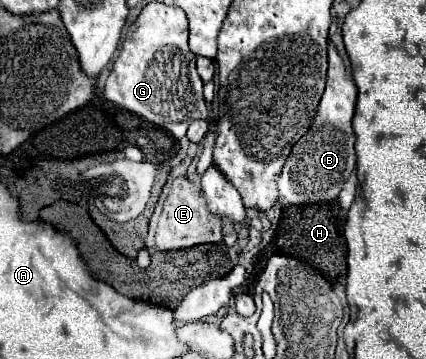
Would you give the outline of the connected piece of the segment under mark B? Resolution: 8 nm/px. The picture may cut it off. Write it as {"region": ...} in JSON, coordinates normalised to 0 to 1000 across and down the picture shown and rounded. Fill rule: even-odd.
{"region":[[[772,125],[772,198],[768,198],[768,237],[763,259],[749,281],[744,320],[716,370],[707,382],[650,499],[655,543],[683,565],[683,571],[721,571],[744,560],[782,560],[805,510],[819,499],[819,487],[833,476],[833,370],[824,359],[824,331],[833,315],[833,276],[838,276],[838,242],[824,214],[815,214],[810,181],[800,153],[782,125]]]}

